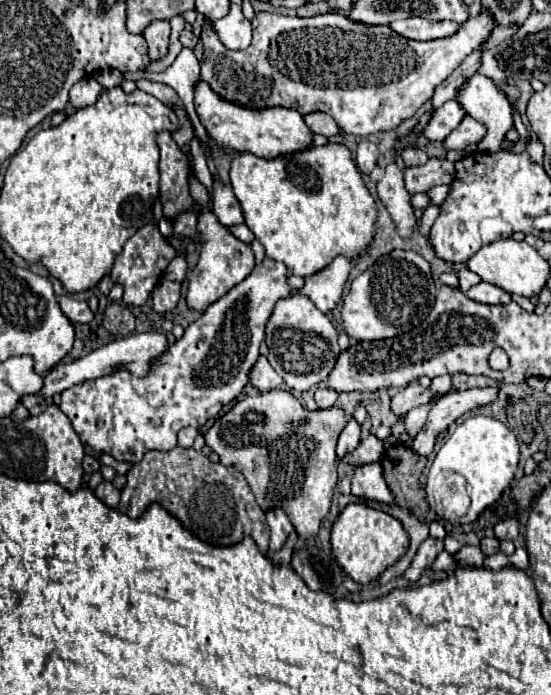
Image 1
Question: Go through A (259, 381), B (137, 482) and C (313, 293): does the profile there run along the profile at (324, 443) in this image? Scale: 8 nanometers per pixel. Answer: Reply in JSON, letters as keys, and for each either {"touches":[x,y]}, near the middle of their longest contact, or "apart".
{"A":{"touches":[269,390]},"B":{"touches":[246,482]},"C":"apart"}

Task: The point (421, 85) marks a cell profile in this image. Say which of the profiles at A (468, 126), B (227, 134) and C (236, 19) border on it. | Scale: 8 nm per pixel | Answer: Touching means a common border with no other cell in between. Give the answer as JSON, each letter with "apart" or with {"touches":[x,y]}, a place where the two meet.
{"A":"apart","B":{"touches":[245,104]},"C":{"touches":[228,47]}}

